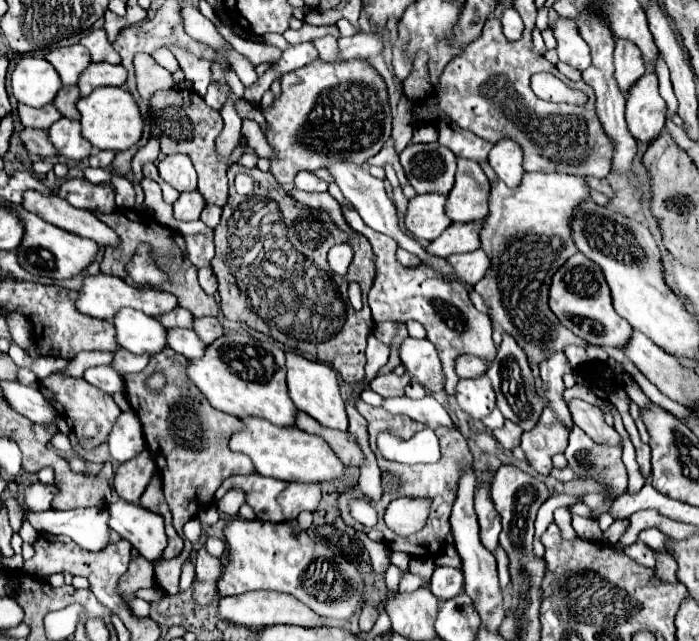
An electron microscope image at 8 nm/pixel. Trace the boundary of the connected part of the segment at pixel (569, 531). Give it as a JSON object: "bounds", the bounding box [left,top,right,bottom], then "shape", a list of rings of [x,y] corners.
{"bounds":[554,508,578,540],"shape":[[[558,508],[554,512],[554,522],[558,524],[558,528],[562,532],[562,538],[566,538],[566,540],[578,540],[578,534],[572,528],[572,514],[566,508]]]}

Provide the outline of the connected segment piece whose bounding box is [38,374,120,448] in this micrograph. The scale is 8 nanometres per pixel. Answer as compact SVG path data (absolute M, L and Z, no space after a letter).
M50 374L46 380L38 382L38 390L42 390L42 394L46 394L46 398L50 398L50 402L54 402L58 406L58 410L62 410L62 414L66 416L66 420L70 424L72 434L76 436L76 440L82 448L96 448L102 442L106 442L116 418L120 416L120 408L112 400L112 396L98 390L96 386L90 386L82 378Z

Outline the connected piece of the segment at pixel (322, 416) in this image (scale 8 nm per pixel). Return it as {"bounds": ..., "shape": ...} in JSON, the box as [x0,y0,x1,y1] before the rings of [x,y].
{"bounds":[286,352,348,430],"shape":[[[294,352],[286,354],[286,368],[288,368],[288,390],[296,408],[310,414],[314,420],[318,420],[326,428],[348,430],[348,416],[344,410],[344,400],[340,396],[336,372],[322,362],[306,360]]]}

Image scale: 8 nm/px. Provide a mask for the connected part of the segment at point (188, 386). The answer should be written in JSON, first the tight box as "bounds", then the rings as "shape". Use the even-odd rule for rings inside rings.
{"bounds":[124,350,256,538],"shape":[[[164,350],[150,358],[146,370],[124,376],[126,398],[142,422],[144,440],[162,476],[164,496],[172,510],[174,528],[180,538],[184,538],[182,526],[190,518],[198,516],[200,510],[214,504],[214,492],[224,478],[256,472],[248,456],[228,450],[230,436],[242,430],[244,422],[208,406],[204,394],[190,382],[190,378],[186,378],[186,366],[188,358],[174,350]],[[154,372],[166,374],[166,388],[160,392],[146,386],[146,380]]]}

